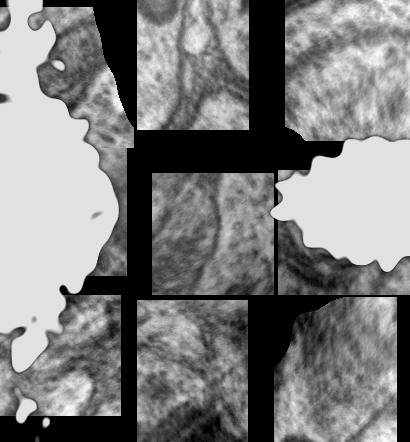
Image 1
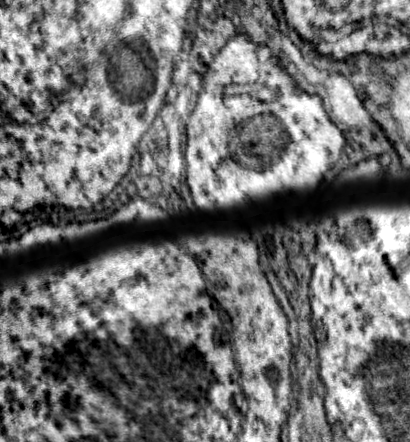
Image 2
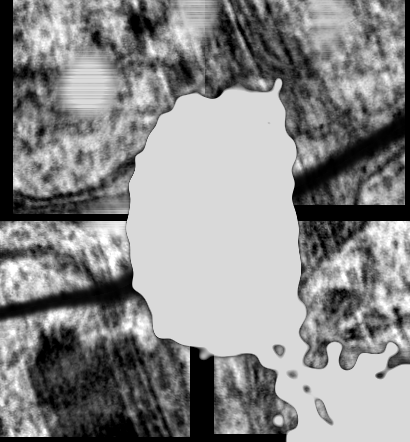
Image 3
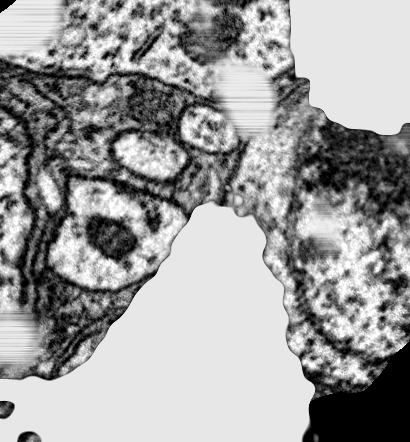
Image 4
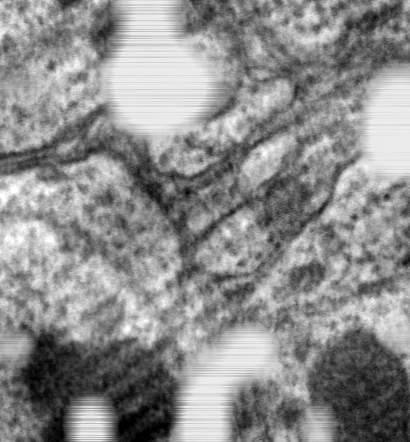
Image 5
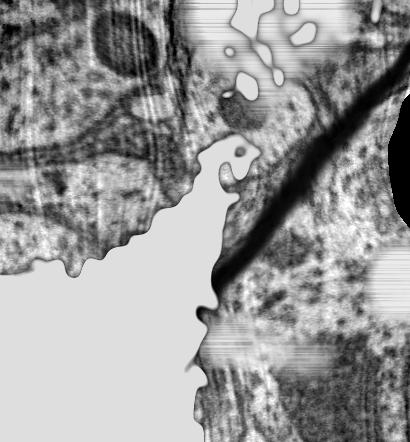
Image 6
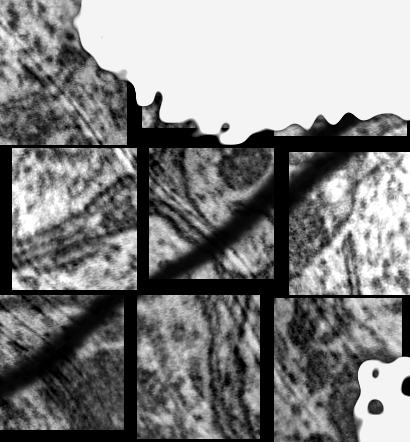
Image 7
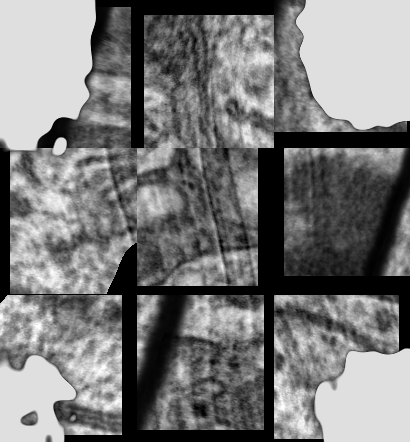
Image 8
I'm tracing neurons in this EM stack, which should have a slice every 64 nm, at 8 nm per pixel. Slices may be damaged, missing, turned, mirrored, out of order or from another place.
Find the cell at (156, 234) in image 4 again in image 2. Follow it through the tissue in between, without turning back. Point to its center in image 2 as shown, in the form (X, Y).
(254, 136)

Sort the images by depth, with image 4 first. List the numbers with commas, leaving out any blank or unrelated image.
4, 7, 3, 5, 1, 6, 8, 2

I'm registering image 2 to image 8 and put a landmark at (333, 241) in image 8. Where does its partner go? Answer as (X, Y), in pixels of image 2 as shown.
(145, 412)

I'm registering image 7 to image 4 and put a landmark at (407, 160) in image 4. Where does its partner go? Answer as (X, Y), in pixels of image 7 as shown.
(91, 410)

